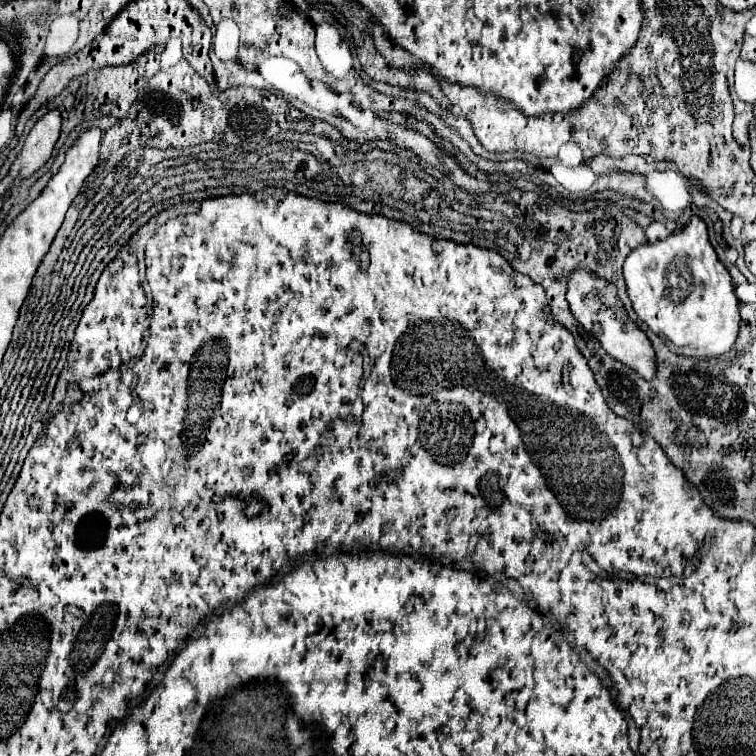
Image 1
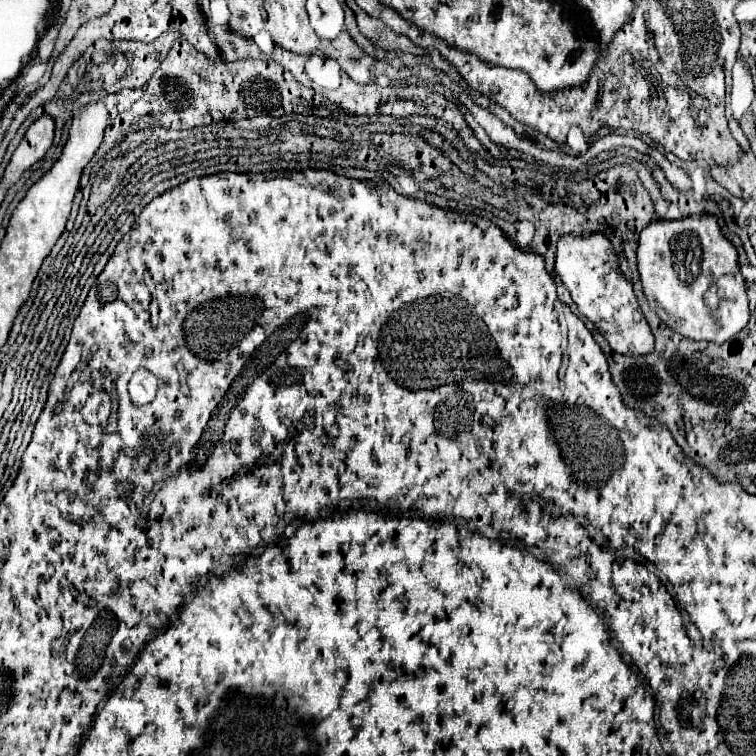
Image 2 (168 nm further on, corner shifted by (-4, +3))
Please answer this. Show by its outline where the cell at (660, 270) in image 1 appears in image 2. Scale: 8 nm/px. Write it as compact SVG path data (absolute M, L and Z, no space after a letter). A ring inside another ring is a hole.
M715 216L651 222L639 238L637 270L651 308L655 312L661 308L675 320L685 338L723 344L747 326L747 286L739 272L737 250L723 238Z

